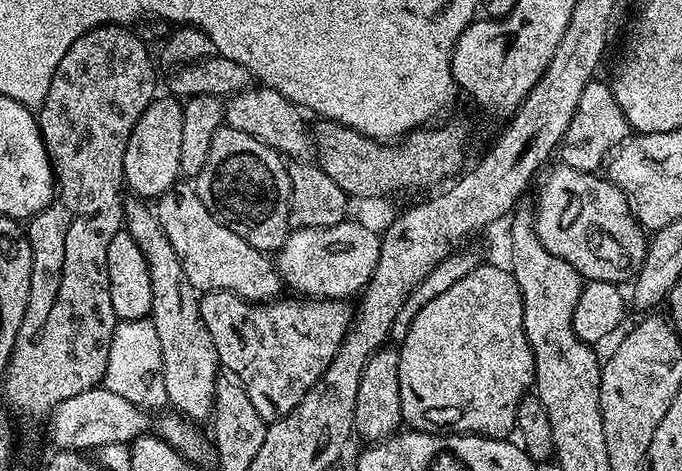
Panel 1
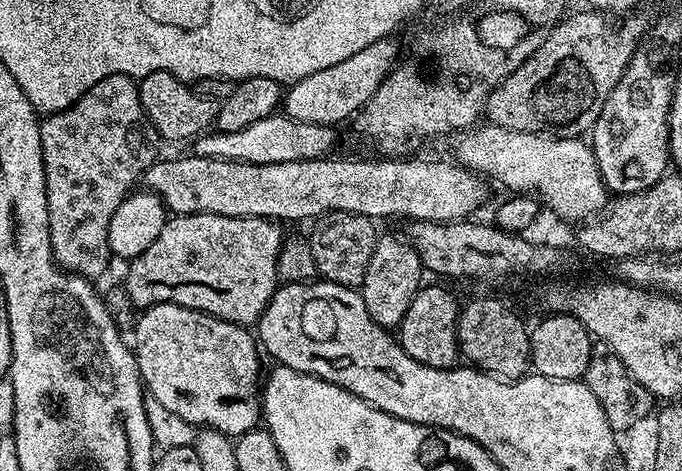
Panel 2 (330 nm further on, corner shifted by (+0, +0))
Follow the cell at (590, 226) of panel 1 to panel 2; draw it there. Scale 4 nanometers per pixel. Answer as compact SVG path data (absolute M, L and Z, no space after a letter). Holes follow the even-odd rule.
M185 154L177 160L157 159L142 177L147 191L158 196L169 213L177 216L190 214L218 214L219 216L263 216L273 222L308 220L327 212L349 212L359 216L406 216L410 222L434 220L451 222L471 217L488 200L489 181L470 168L444 160L408 160L412 158L376 158L380 160L299 160L251 164L222 158L202 158Z

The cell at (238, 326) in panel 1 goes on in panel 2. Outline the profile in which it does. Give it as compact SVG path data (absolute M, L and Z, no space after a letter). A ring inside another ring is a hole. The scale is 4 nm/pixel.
M156 304L152 308L145 308L139 313L140 321L136 324L136 344L134 340L134 351L136 354L136 365L140 371L140 379L144 381L147 395L156 399L166 406L172 414L176 414L186 422L195 426L207 426L209 429L221 432L223 436L235 438L246 434L251 428L257 427L262 420L262 372L260 376L261 349L258 347L258 340L252 336L247 327L242 324L231 324L217 316L209 316L207 312L199 312L193 308L183 308L177 304Z

